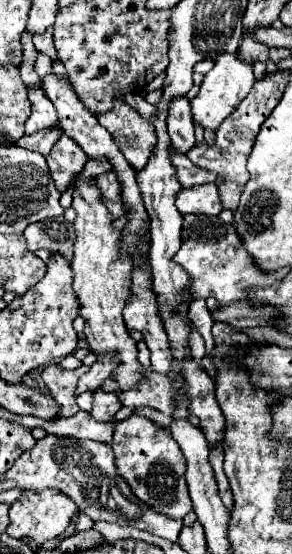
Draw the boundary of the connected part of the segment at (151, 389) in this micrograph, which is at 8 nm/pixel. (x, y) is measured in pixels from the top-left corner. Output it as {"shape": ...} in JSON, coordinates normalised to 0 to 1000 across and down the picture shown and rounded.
{"shape":[[[514,670],[466,702],[411,709],[404,717],[432,735],[521,735],[562,749],[589,749],[589,742],[603,742],[596,706],[603,702],[572,679]]]}

